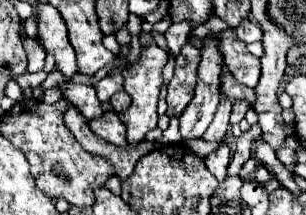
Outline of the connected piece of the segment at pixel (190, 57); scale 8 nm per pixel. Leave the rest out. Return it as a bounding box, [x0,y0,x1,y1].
[167,44,201,116]

